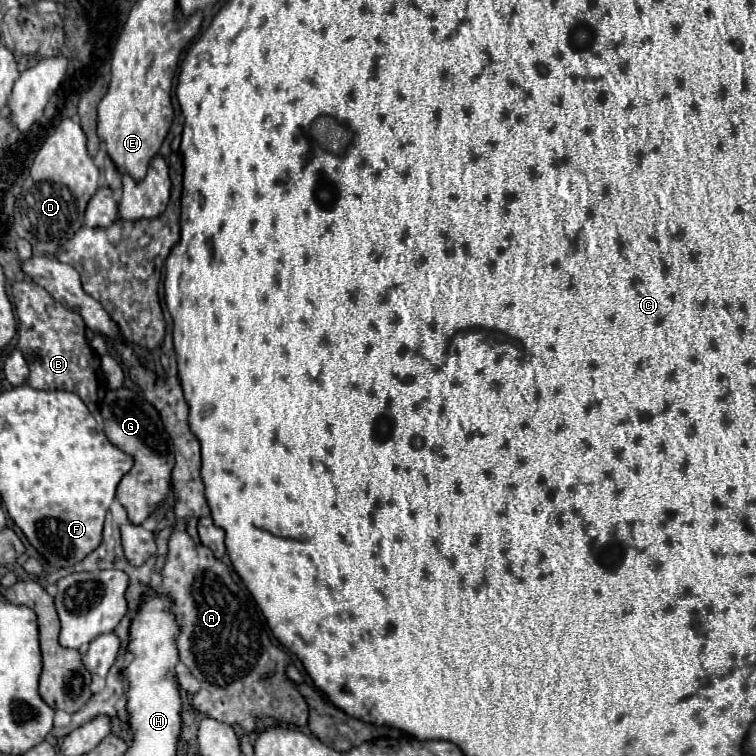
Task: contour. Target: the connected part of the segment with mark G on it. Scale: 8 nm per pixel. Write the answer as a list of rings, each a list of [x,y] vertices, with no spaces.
[[[125,387],[117,391],[107,391],[105,401],[101,405],[101,415],[105,419],[105,435],[109,437],[109,441],[123,453],[131,455],[135,461],[131,471],[121,479],[117,487],[117,499],[125,507],[129,521],[133,525],[141,525],[167,499],[167,493],[171,487],[171,471],[175,467],[173,443],[155,407],[147,403],[145,397],[137,391],[131,391]]]

